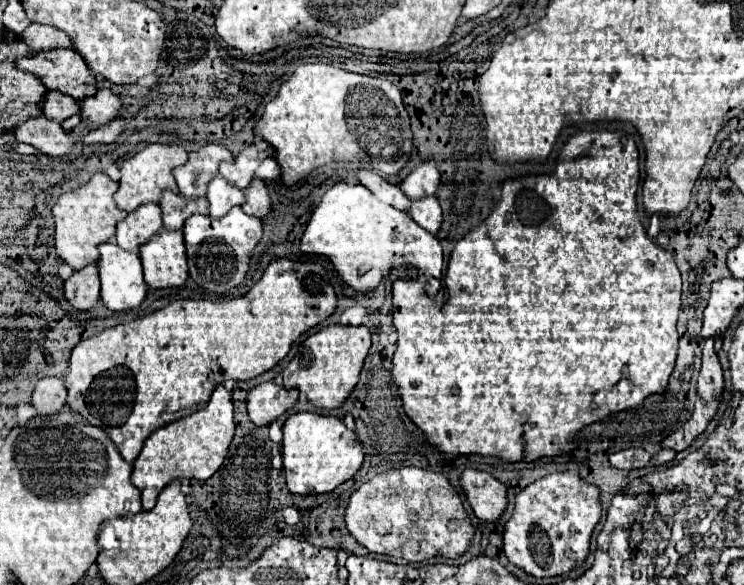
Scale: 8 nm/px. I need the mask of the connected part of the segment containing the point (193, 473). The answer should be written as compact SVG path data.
M218 386L206 404L206 410L200 410L188 418L176 420L170 426L164 426L144 442L140 456L134 462L132 484L142 494L142 510L152 510L158 494L164 486L174 480L208 480L224 462L230 442L234 438L234 418L232 418L232 398L224 386Z

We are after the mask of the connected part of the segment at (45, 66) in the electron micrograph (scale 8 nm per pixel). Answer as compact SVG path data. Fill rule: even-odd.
M70 48L36 52L30 58L18 60L18 68L40 76L48 90L58 90L76 100L98 92L96 74L90 72L84 58Z

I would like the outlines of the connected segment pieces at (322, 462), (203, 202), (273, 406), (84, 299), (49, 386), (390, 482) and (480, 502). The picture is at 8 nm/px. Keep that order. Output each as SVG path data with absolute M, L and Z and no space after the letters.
M312 412L292 414L284 426L282 458L286 486L292 494L326 494L350 480L362 466L364 452L352 430L334 416L320 416Z
M170 190L164 192L162 202L162 218L164 218L164 226L166 230L182 230L186 218L190 218L190 214L208 214L208 200L206 198L198 198L198 200L188 200L180 194L174 194Z
M262 382L248 394L248 416L256 426L268 426L292 410L296 400L298 390L286 390L274 382Z
M86 266L84 270L74 272L74 276L64 282L64 296L78 312L92 310L100 298L98 268Z
M42 378L32 394L32 406L38 416L58 414L66 402L64 378Z
M390 468L364 482L352 496L346 510L350 534L374 554L394 556L412 562L426 562L434 556L458 558L474 538L474 526L466 514L456 488L444 474L408 468Z
M464 470L460 480L466 498L480 520L496 522L508 504L508 488L488 472Z

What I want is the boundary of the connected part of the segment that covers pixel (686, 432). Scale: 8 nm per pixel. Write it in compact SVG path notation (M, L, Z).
M708 338L704 342L704 356L702 356L702 368L698 376L698 398L696 398L694 414L678 432L664 438L662 446L672 448L676 452L686 450L706 430L708 422L716 416L722 392L724 392L724 370L714 352L714 340Z

